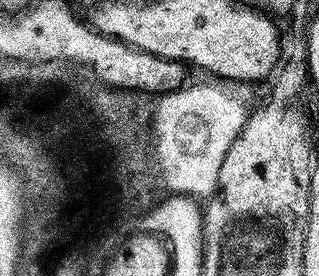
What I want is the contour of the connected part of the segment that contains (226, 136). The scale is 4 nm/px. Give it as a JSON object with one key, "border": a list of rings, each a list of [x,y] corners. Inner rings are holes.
{"border":[[[213,82],[217,84],[193,84],[188,87],[188,85],[183,86],[174,92],[164,93],[160,95],[156,100],[158,100],[155,104],[155,108],[153,110],[153,116],[151,114],[151,126],[153,129],[153,133],[155,132],[155,155],[160,163],[160,165],[164,168],[172,169],[172,171],[176,171],[178,182],[181,183],[181,191],[184,193],[193,195],[194,197],[200,199],[208,199],[212,197],[214,192],[217,191],[218,186],[218,178],[220,167],[223,166],[223,159],[227,156],[228,150],[231,148],[231,144],[233,144],[235,138],[238,137],[239,133],[242,132],[242,128],[248,120],[248,111],[247,107],[245,108],[244,102],[235,94],[233,94],[224,83],[221,82]]]}

